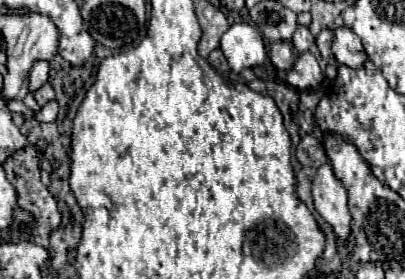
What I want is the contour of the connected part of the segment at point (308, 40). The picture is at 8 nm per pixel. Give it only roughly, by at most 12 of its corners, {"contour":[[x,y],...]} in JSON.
{"contour":[[298,27],[292,45],[300,53],[314,45],[308,27]]}

